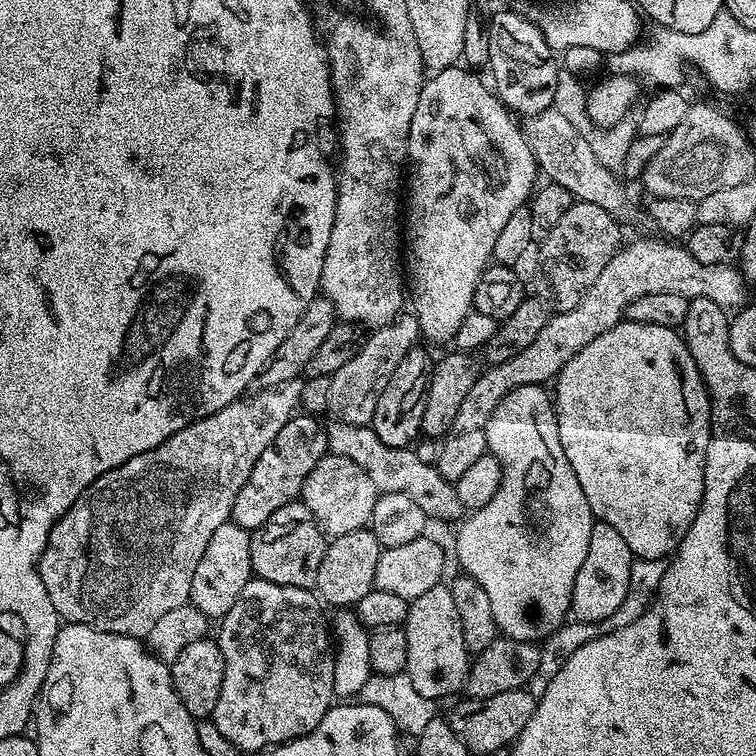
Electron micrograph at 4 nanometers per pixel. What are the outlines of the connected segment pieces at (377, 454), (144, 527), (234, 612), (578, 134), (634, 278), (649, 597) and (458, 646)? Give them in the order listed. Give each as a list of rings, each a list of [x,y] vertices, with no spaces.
[[[333,419],[326,428],[328,435],[328,452],[334,456],[350,458],[350,462],[358,462],[366,474],[370,474],[370,482],[374,482],[377,493],[393,492],[406,494],[418,506],[424,515],[430,519],[440,519],[447,522],[456,522],[465,515],[466,509],[462,502],[458,502],[455,483],[444,480],[438,474],[435,464],[420,461],[418,454],[411,447],[395,448],[386,446],[378,434],[370,426],[363,424],[344,424]]]
[[[297,378],[280,384],[277,388],[256,390],[256,393],[253,391],[251,394],[235,400],[230,406],[226,406],[206,418],[195,420],[193,424],[187,424],[185,428],[178,430],[178,434],[166,438],[166,442],[162,442],[154,450],[146,450],[142,454],[130,458],[122,466],[102,474],[102,478],[94,481],[77,498],[74,506],[70,506],[70,510],[66,510],[60,515],[59,520],[50,530],[50,538],[43,545],[44,549],[40,555],[38,567],[42,586],[46,586],[46,594],[50,594],[50,602],[54,602],[54,610],[58,610],[61,621],[70,624],[85,624],[103,632],[113,632],[123,636],[147,638],[150,630],[154,630],[155,624],[167,612],[189,603],[188,595],[190,594],[190,582],[194,580],[194,569],[198,566],[198,561],[202,558],[202,554],[210,542],[210,537],[214,535],[214,530],[218,530],[218,526],[229,523],[234,498],[238,498],[238,490],[242,490],[242,486],[246,486],[246,482],[254,470],[254,462],[258,462],[258,458],[262,458],[262,450],[266,450],[266,446],[270,446],[270,442],[274,442],[274,434],[278,434],[278,430],[282,430],[282,426],[286,426],[286,422],[291,420],[297,411],[303,385],[304,380]]]
[[[254,578],[250,582],[246,582],[242,594],[238,594],[238,602],[234,602],[234,606],[230,606],[230,610],[219,621],[220,635],[218,635],[218,641],[225,659],[225,674],[222,679],[222,690],[218,697],[218,704],[214,706],[210,718],[214,722],[214,726],[218,726],[218,730],[226,738],[230,738],[230,742],[234,742],[234,746],[240,748],[241,753],[259,754],[264,748],[275,748],[278,744],[285,744],[291,740],[297,740],[300,736],[310,734],[314,730],[314,726],[318,726],[318,722],[322,722],[322,718],[332,707],[334,703],[332,695],[334,690],[334,662],[332,661],[334,640],[330,635],[329,621],[328,624],[324,621],[320,608],[322,609],[322,604],[315,591],[298,586],[282,586],[278,582],[266,582]]]
[[[554,107],[530,115],[523,121],[524,137],[536,159],[537,169],[548,175],[551,183],[562,186],[572,195],[573,201],[585,206],[601,208],[606,214],[616,217],[617,221],[624,219],[632,212],[632,200],[628,192],[616,181],[613,169],[602,166],[598,156],[592,149],[592,141],[581,129],[569,122],[563,114],[558,114]]]
[[[668,238],[656,240],[632,240],[625,243],[606,262],[606,272],[598,274],[598,279],[586,294],[582,294],[582,302],[574,306],[574,310],[556,312],[549,315],[546,326],[538,333],[538,338],[522,350],[522,354],[514,354],[510,362],[493,364],[485,367],[480,377],[470,386],[470,394],[462,401],[458,410],[458,418],[454,418],[454,429],[484,430],[490,422],[498,402],[510,394],[510,390],[518,390],[518,386],[544,386],[555,381],[560,375],[562,366],[582,350],[582,346],[590,346],[598,334],[606,334],[624,319],[624,310],[634,298],[642,298],[646,294],[682,294],[688,301],[694,298],[710,298],[718,307],[725,310],[736,310],[745,303],[744,288],[746,281],[739,267],[732,264],[706,266],[698,262],[687,247],[678,245]]]
[[[633,559],[630,566],[630,586],[626,590],[626,598],[622,602],[622,606],[618,606],[618,610],[614,610],[614,614],[610,614],[610,618],[606,618],[600,625],[581,624],[579,622],[561,624],[551,636],[543,641],[538,660],[538,670],[534,670],[534,678],[530,678],[527,687],[528,691],[533,692],[539,698],[546,690],[546,686],[554,678],[554,674],[558,674],[558,670],[562,670],[564,659],[570,654],[574,654],[574,650],[578,650],[578,646],[582,646],[588,640],[592,640],[595,636],[600,635],[601,632],[613,632],[622,626],[630,626],[630,622],[638,622],[638,618],[642,618],[645,610],[653,607],[656,591],[658,586],[662,584],[662,576],[666,574],[666,570],[669,567],[670,564],[667,559]]]
[[[438,583],[426,590],[426,594],[418,594],[408,605],[408,617],[402,627],[406,634],[407,673],[418,694],[437,702],[443,701],[443,696],[455,697],[455,692],[459,688],[461,691],[468,679],[470,653],[462,639],[462,621],[458,619],[451,587]]]

